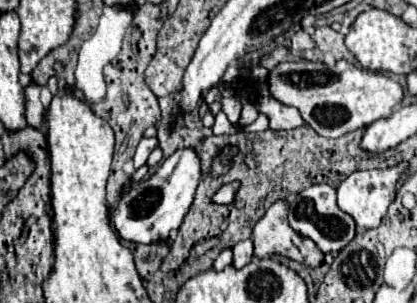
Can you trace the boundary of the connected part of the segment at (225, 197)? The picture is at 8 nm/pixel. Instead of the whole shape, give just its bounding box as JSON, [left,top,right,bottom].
[213,181,239,205]

